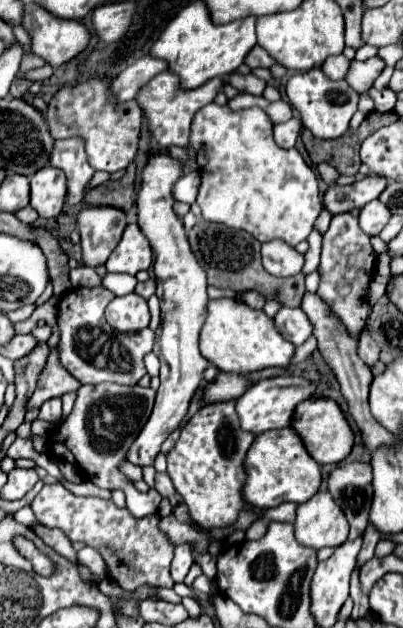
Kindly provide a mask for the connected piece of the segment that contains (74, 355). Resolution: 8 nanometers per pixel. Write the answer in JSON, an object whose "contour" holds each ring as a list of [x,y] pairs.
{"contour":[[[104,286],[96,288],[72,288],[58,302],[58,358],[62,366],[82,384],[100,384],[100,382],[116,382],[126,386],[136,386],[138,380],[146,374],[144,356],[152,350],[154,332],[138,330],[138,332],[114,332],[102,326],[104,308],[112,300],[112,292]]]}

